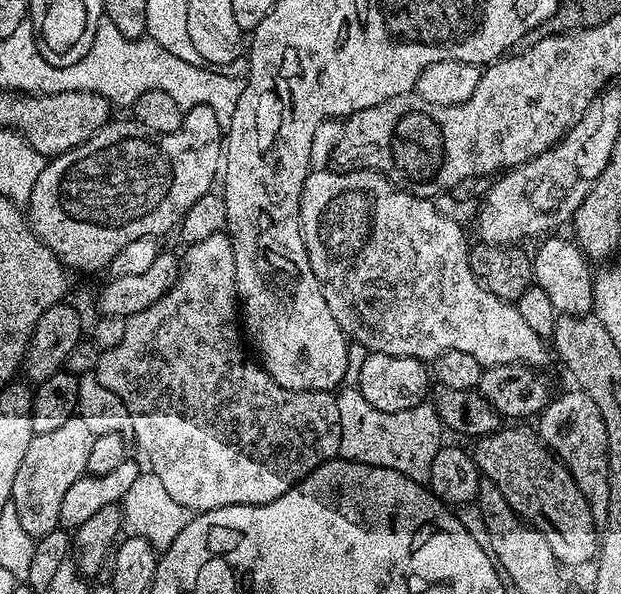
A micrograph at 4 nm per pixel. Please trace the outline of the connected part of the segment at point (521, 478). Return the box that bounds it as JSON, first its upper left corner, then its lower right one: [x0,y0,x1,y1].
[473,427,600,566]

